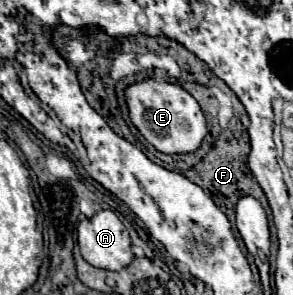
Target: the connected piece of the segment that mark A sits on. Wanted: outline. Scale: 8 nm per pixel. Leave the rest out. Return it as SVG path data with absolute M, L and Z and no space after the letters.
M102 209L78 225L78 245L82 257L100 269L120 271L134 259L128 229L110 209Z

